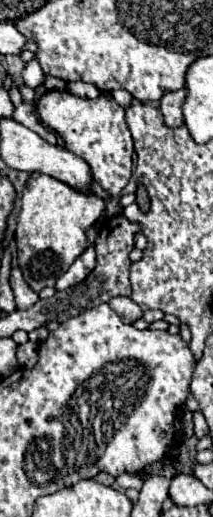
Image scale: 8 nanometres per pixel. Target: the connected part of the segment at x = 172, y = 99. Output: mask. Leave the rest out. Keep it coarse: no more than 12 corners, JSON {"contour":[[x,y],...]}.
{"contour":[[186,89],[166,93],[160,99],[168,127],[184,123],[182,103]]}

